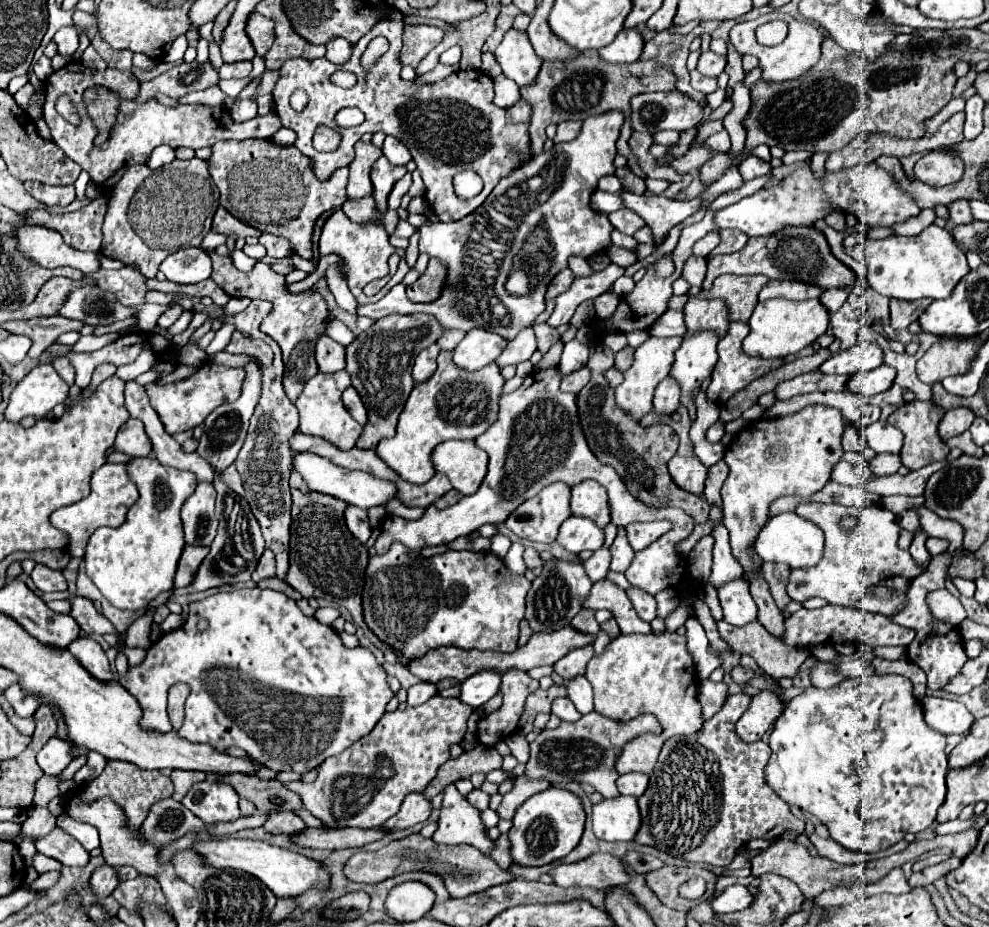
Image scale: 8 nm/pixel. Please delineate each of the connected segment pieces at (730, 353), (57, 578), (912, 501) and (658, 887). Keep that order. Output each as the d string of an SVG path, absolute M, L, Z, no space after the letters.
M732 321L730 327L728 327L728 333L726 337L720 339L718 343L718 363L712 371L712 377L710 377L710 385L706 389L706 395L710 401L714 401L716 405L724 405L736 391L744 389L750 381L762 377L764 373L780 367L784 361L782 359L758 359L758 357L748 357L742 353L740 345L742 345L742 339L744 335L748 335L748 325L742 323L742 321Z
M36 563L34 571L30 573L32 581L36 583L36 587L40 591L62 591L66 589L66 579L62 575L62 571L56 571L56 569L50 569L50 567L44 567L42 563Z
M920 495L920 497L882 497L882 505L886 507L886 509L890 509L892 513L896 513L896 515L900 515L902 511L906 511L906 509L912 509L912 507L920 507L924 503L924 497Z
M664 865L662 869L656 869L656 871L650 871L644 875L646 879L646 885L656 893L656 897L666 905L666 907L672 907L672 909L678 909L678 911L688 911L690 907L694 907L700 899L684 899L680 893L678 893L678 887L692 879L692 877L702 877L706 881L706 893L708 893L708 899L712 897L714 893L714 885L716 885L716 875L706 869L706 867L672 867L672 865Z

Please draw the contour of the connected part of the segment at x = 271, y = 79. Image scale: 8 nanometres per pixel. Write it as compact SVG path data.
M264 71L262 79L260 79L260 85L256 89L256 97L258 95L270 95L276 87L276 81L278 81L278 71Z

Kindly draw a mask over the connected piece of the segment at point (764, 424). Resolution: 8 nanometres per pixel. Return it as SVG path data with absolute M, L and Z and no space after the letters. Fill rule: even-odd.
M810 405L802 411L778 419L758 419L748 423L738 437L728 445L724 461L730 467L730 475L722 487L722 507L724 507L724 525L730 531L730 547L732 555L738 559L738 563L744 567L744 579L754 571L754 565L750 561L750 555L746 553L748 545L756 541L758 531L768 521L768 505L782 495L798 495L798 497L812 497L820 489L826 487L830 481L830 471L834 463L842 457L844 449L840 443L844 431L844 419L842 413L828 405Z

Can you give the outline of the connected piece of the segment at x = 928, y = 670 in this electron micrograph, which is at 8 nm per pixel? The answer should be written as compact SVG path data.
M944 553L932 557L930 567L910 583L904 607L896 615L890 617L894 623L898 623L902 627L908 627L908 623L910 623L910 627L918 629L916 639L908 647L908 657L912 663L916 663L928 675L928 689L942 689L946 683L950 683L960 673L960 667L968 661L968 657L964 653L964 641L962 641L958 629L948 623L936 623L926 607L926 593L932 589L944 587L946 569L950 567L950 559L952 557L944 555Z

